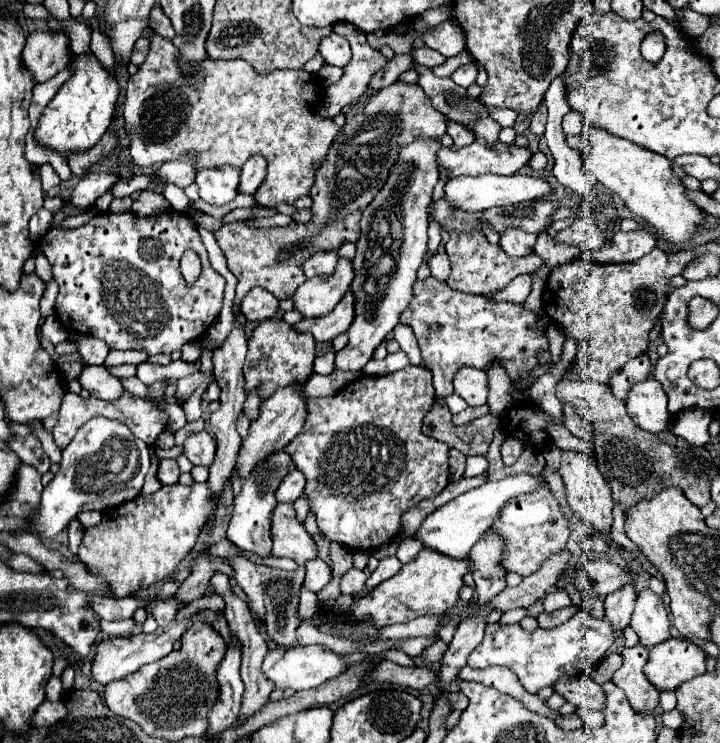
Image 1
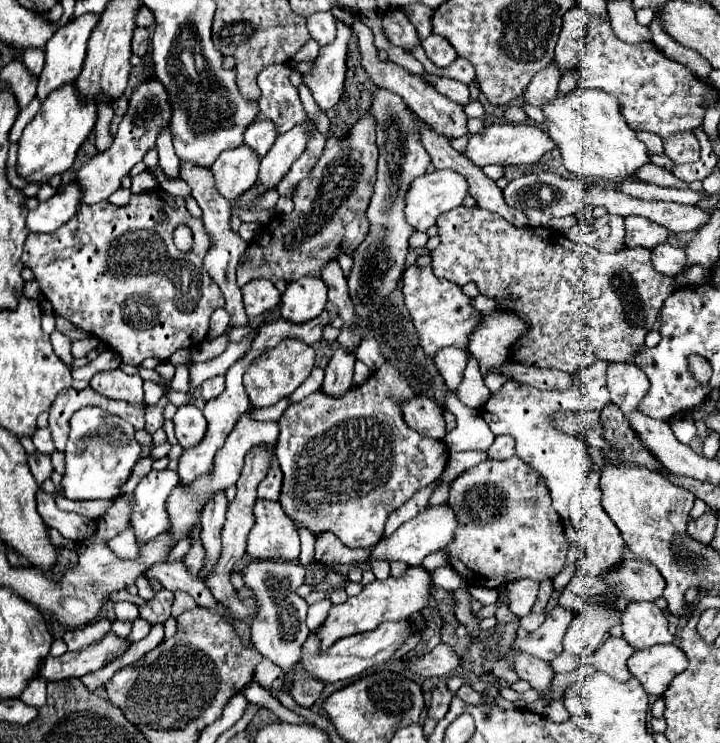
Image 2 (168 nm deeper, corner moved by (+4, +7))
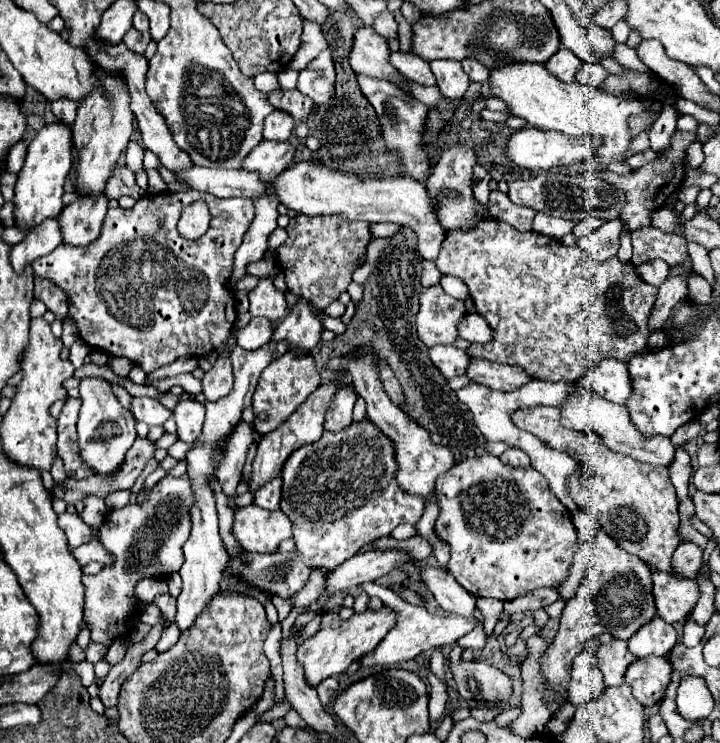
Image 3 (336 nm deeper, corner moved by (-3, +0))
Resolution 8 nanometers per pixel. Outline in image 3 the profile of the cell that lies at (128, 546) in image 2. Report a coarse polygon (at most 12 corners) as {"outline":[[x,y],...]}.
{"outline":[[64,512],[58,526],[72,550],[98,540],[98,530],[78,514]]}

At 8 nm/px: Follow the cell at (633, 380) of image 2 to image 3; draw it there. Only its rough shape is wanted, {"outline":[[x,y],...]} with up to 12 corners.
{"outline":[[602,360],[582,378],[624,406],[634,392],[628,364]]}

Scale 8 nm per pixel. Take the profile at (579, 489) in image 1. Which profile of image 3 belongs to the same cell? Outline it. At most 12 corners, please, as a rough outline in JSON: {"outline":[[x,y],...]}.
{"outline":[[598,530],[594,562],[540,658],[566,692],[594,636],[628,640],[654,618],[650,568]]}

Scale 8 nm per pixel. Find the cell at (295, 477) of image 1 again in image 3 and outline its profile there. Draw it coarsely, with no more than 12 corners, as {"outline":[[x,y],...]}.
{"outline":[[274,478],[254,494],[254,504],[278,510],[282,480]]}

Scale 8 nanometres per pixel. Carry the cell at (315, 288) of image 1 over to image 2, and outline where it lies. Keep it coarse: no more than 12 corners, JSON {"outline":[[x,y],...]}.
{"outline":[[315,277],[287,285],[281,319],[305,323],[327,303]]}

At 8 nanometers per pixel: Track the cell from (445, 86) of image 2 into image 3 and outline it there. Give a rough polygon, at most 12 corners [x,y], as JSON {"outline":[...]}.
{"outline":[[392,52],[390,62],[406,78],[436,86],[428,62]]}

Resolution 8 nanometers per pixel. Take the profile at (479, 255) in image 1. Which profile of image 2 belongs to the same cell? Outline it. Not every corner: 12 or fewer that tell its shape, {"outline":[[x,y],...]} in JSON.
{"outline":[[459,205],[433,273],[529,325],[517,363],[631,361],[675,291],[613,255]]}

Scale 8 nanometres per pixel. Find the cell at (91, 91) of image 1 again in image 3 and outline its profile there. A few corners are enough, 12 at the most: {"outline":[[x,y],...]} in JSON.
{"outline":[[46,124],[18,172],[14,214],[36,226],[62,212],[72,128]]}

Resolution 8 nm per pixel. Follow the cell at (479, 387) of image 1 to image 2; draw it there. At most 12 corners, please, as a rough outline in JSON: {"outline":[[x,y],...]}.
{"outline":[[441,349],[433,357],[449,389],[463,379],[467,353]]}

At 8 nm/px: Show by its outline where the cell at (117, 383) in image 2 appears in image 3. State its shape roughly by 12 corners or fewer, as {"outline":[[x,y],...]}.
{"outline":[[154,398],[130,402],[136,422],[164,426],[172,414]]}

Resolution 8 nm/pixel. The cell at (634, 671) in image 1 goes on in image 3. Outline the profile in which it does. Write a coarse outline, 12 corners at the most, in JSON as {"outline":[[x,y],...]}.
{"outline":[[624,640],[596,650],[606,686],[622,686],[636,660]]}

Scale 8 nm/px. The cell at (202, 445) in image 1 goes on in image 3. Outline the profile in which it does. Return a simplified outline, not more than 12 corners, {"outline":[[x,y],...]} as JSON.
{"outline":[[180,400],[176,434],[192,444],[204,426],[204,404]]}

